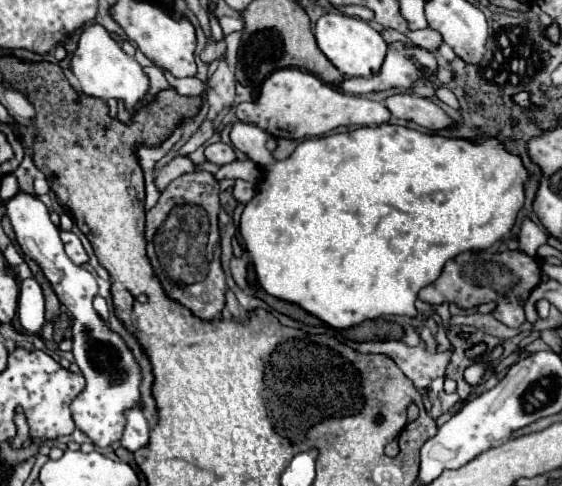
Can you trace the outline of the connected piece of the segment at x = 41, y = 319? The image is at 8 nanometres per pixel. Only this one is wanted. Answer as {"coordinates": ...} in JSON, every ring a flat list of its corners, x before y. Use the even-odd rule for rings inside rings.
{"coordinates":[[33,277,21,281,17,315,19,315,19,323,23,323,23,329,27,333,37,333,45,323,43,293,41,293,39,283]]}

